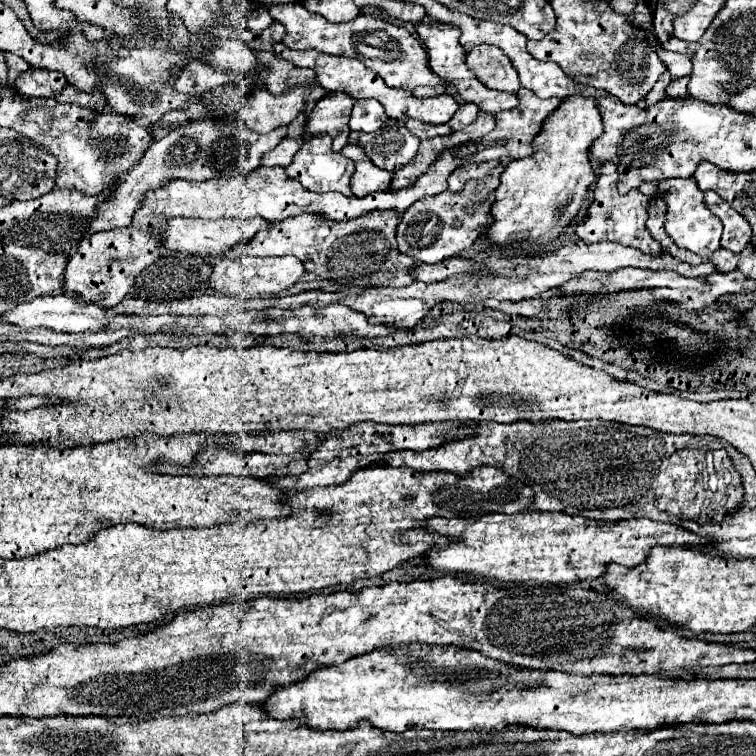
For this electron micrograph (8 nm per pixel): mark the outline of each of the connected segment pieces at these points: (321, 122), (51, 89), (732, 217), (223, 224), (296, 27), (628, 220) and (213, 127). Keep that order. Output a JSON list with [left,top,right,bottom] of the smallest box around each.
[[307,92,353,152],[15,68,67,98],[705,192,751,252],[159,218,269,256],[269,2,449,90],[575,162,661,254],[89,120,287,232]]

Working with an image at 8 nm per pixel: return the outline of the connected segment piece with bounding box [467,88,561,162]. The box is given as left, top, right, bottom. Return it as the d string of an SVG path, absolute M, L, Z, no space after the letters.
M521 88L519 94L519 106L515 110L509 110L509 112L501 112L497 118L497 126L491 134L487 134L483 140L479 140L479 152L475 156L467 156L469 162L487 162L487 160L515 160L515 158L525 158L525 156L531 156L535 152L535 146L533 146L533 140L535 136L541 132L545 120L549 114L553 114L559 106L561 106L561 100L539 100L531 90L527 88Z

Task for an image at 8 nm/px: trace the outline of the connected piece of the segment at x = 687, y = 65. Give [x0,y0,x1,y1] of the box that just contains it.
[657,48,691,80]

